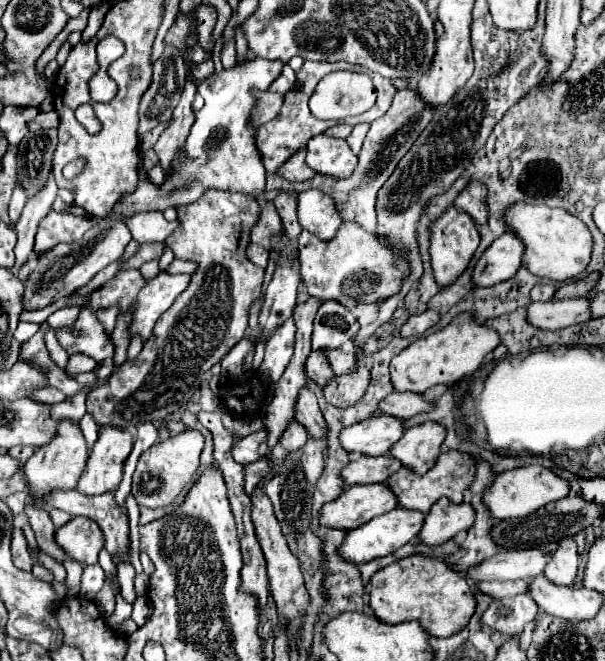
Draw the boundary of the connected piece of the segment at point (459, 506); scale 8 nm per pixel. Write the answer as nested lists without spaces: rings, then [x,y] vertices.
[[[447,497],[439,499],[425,517],[425,525],[419,533],[427,545],[439,545],[459,531],[469,531],[475,521],[475,509],[471,503],[451,503]]]

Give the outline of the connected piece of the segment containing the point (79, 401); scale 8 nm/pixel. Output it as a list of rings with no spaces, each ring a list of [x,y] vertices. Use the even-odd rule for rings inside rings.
[[[77,393],[73,397],[67,397],[67,401],[53,405],[53,415],[55,417],[73,415],[73,419],[81,421],[81,417],[85,415],[85,393]]]

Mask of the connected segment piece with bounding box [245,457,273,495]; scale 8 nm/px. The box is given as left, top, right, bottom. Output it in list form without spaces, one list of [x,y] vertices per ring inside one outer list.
[[[265,457],[265,459],[259,459],[251,465],[247,465],[247,473],[245,473],[245,491],[251,495],[267,477],[269,473],[273,473],[273,465],[271,461]]]

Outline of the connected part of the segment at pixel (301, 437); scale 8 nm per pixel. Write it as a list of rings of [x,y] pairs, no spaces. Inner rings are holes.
[[[293,421],[293,425],[289,425],[289,429],[285,429],[285,433],[281,435],[281,445],[285,451],[299,451],[305,447],[307,443],[307,433],[305,429],[301,429],[301,425],[297,425],[297,421]]]

